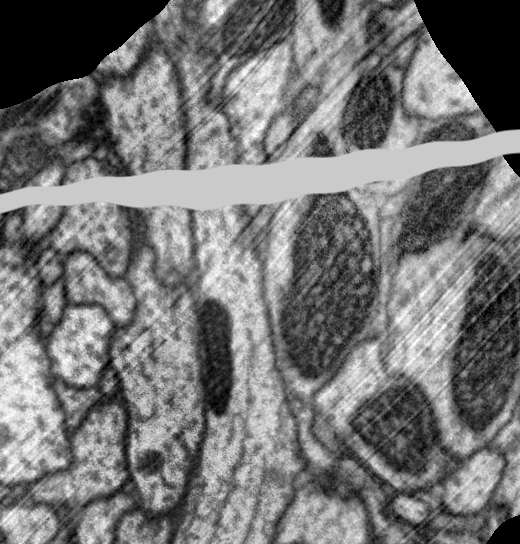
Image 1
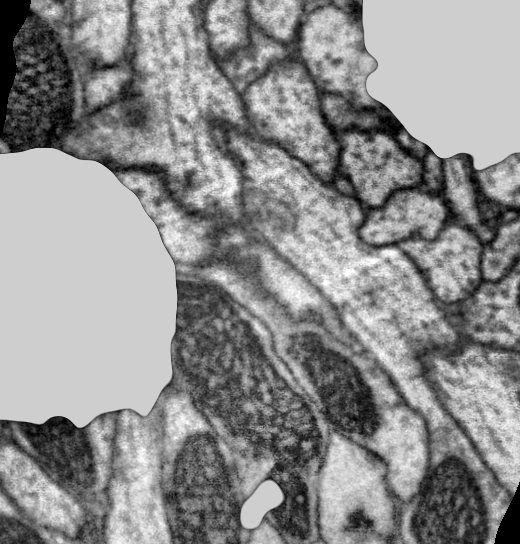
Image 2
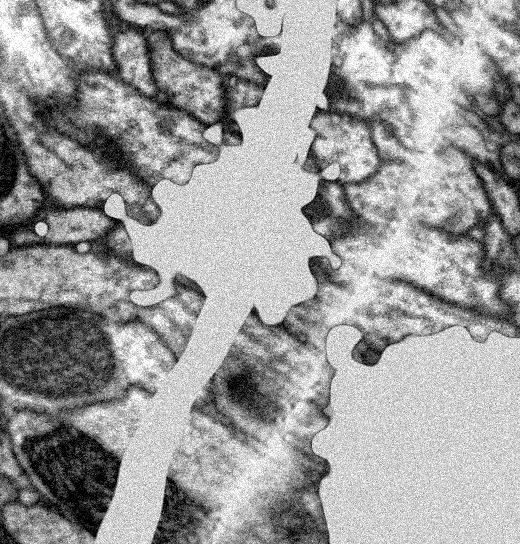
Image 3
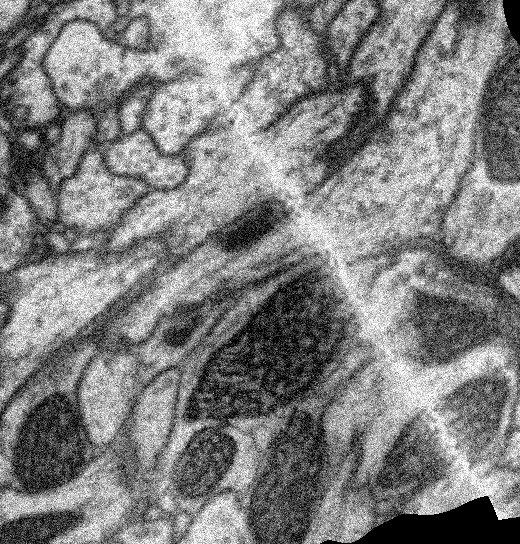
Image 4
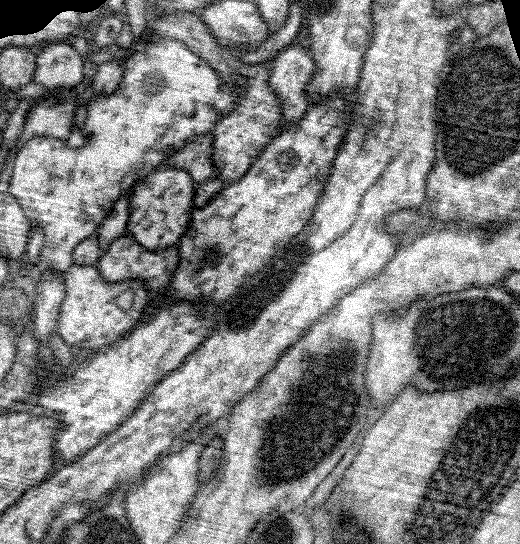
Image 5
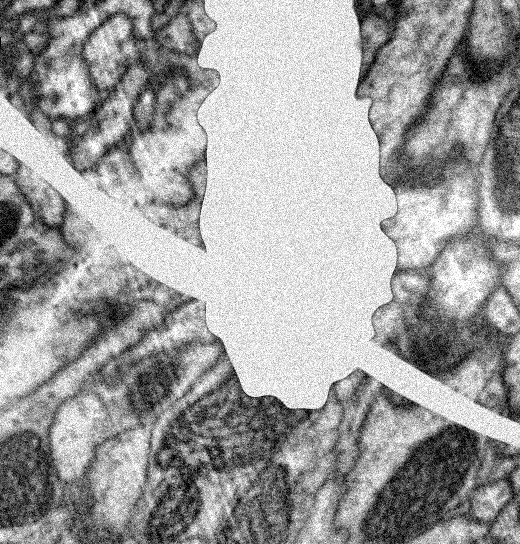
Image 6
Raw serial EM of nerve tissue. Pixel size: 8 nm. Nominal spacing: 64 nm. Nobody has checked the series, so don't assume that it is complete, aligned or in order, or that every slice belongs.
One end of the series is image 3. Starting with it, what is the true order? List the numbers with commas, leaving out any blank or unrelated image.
3, 5, 1, 4, 6, 2

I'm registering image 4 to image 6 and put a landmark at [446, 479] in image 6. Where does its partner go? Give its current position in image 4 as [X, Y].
[480, 424]

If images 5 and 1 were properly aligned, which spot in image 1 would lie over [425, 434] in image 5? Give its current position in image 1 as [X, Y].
[432, 333]

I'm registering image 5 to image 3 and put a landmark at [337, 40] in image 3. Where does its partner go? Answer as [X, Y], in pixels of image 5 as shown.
[131, 110]

